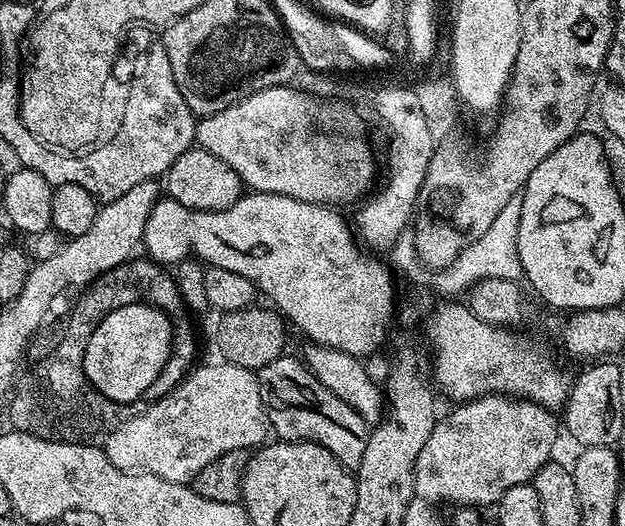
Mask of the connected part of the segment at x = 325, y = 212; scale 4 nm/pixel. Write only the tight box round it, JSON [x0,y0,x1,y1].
[142,192,398,356]

